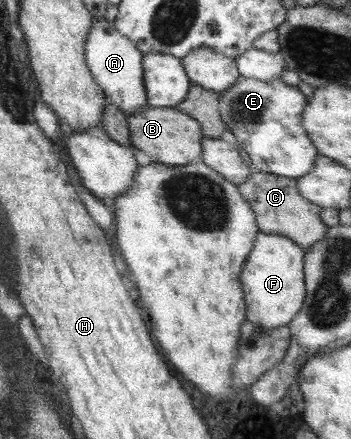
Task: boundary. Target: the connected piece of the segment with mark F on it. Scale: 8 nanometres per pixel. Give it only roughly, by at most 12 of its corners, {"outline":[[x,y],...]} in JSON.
{"outline":[[260,231],[243,266],[247,320],[289,326],[306,250]]}

